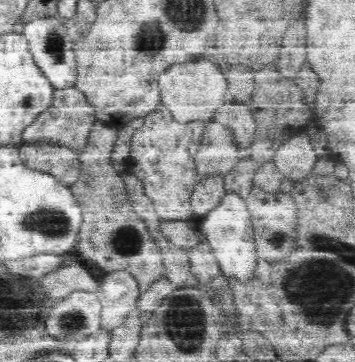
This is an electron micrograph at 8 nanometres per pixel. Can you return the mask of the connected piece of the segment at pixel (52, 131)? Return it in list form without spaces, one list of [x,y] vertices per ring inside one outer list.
[[[76,87],[62,88],[60,107],[50,106],[39,113],[34,122],[21,129],[20,139],[23,143],[34,140],[57,141],[72,148],[80,147],[78,151],[81,151],[87,143],[91,124],[95,121],[94,117],[94,108],[84,99],[84,95]]]

